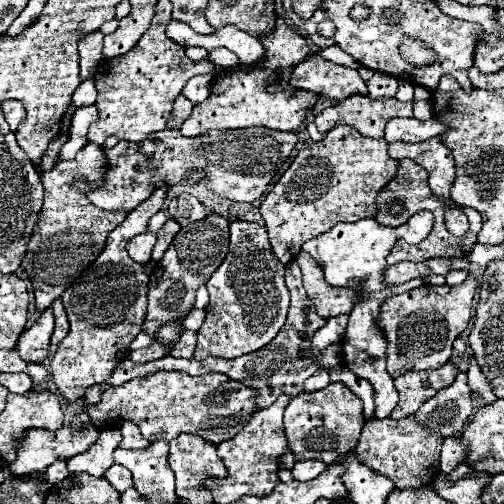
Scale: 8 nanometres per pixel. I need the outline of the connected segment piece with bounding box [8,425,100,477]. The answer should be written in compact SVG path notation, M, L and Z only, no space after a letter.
M84 425L84 427L62 427L58 431L46 431L46 429L30 429L26 433L26 439L16 441L18 447L18 459L14 463L8 465L8 469L14 475L26 477L26 475L34 475L34 473L44 473L46 467L50 467L54 461L58 459L70 459L78 453L88 451L96 441L98 441L100 429L96 425Z

